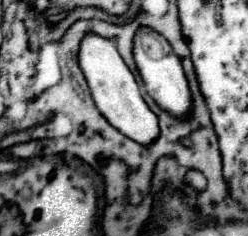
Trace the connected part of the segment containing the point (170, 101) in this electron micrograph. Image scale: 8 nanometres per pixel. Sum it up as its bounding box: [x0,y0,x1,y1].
[133,27,191,117]

